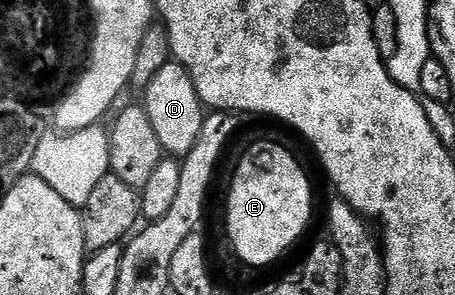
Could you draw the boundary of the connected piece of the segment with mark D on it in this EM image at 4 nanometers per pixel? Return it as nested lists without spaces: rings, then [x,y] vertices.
[[[169,61],[158,69],[154,81],[143,88],[142,106],[150,117],[150,125],[154,125],[154,133],[158,133],[158,141],[165,153],[172,157],[183,157],[194,149],[194,141],[198,141],[198,133],[202,133],[202,125],[206,108],[198,97],[198,89],[194,89],[194,81],[187,69],[175,61]]]

